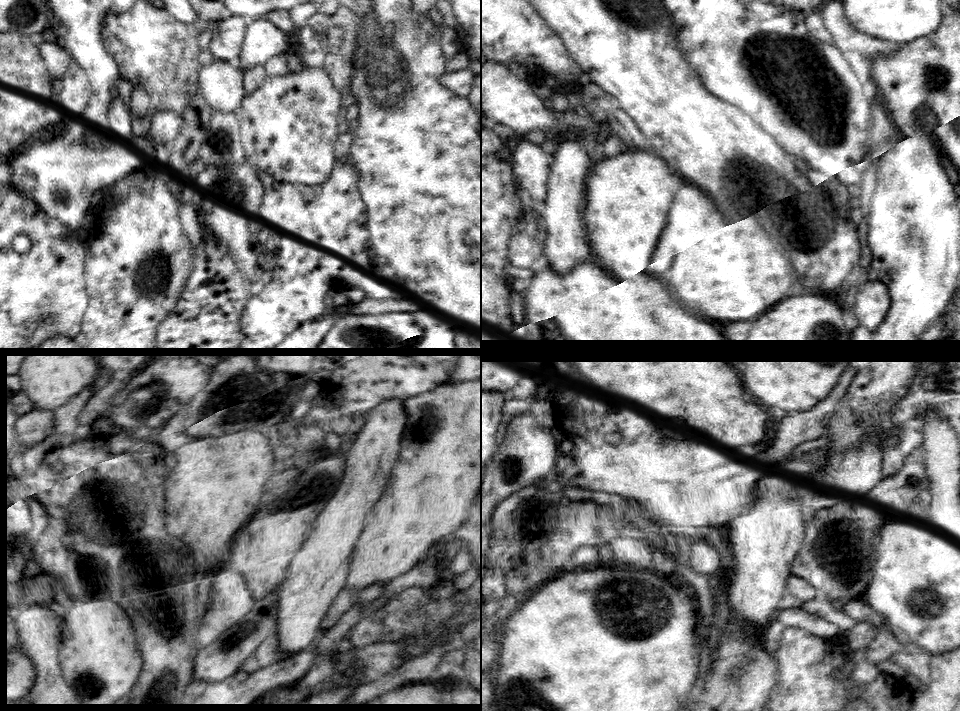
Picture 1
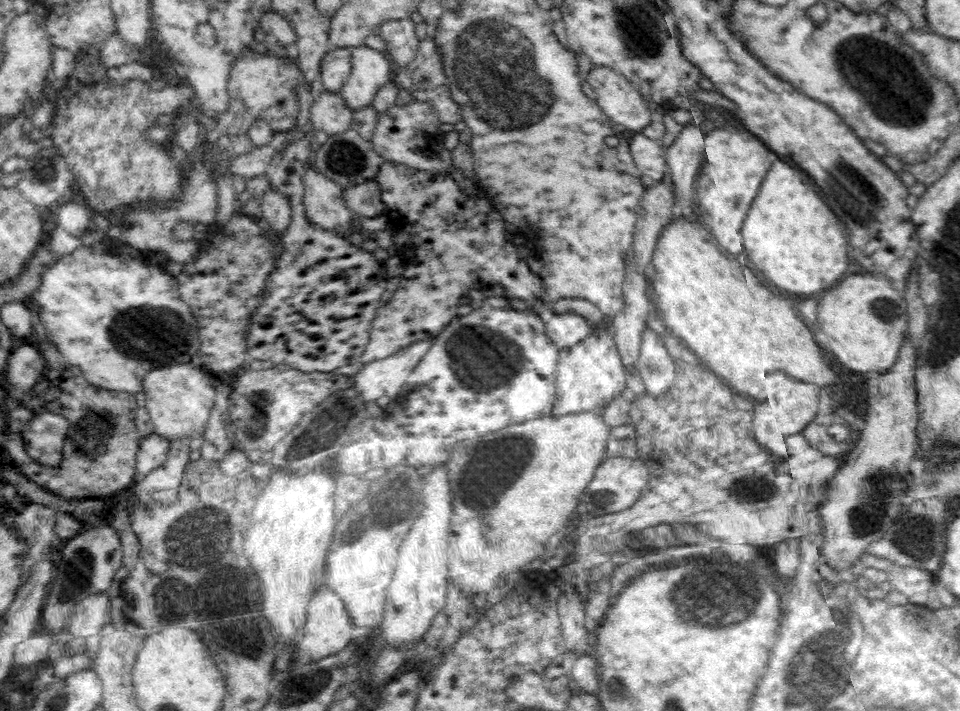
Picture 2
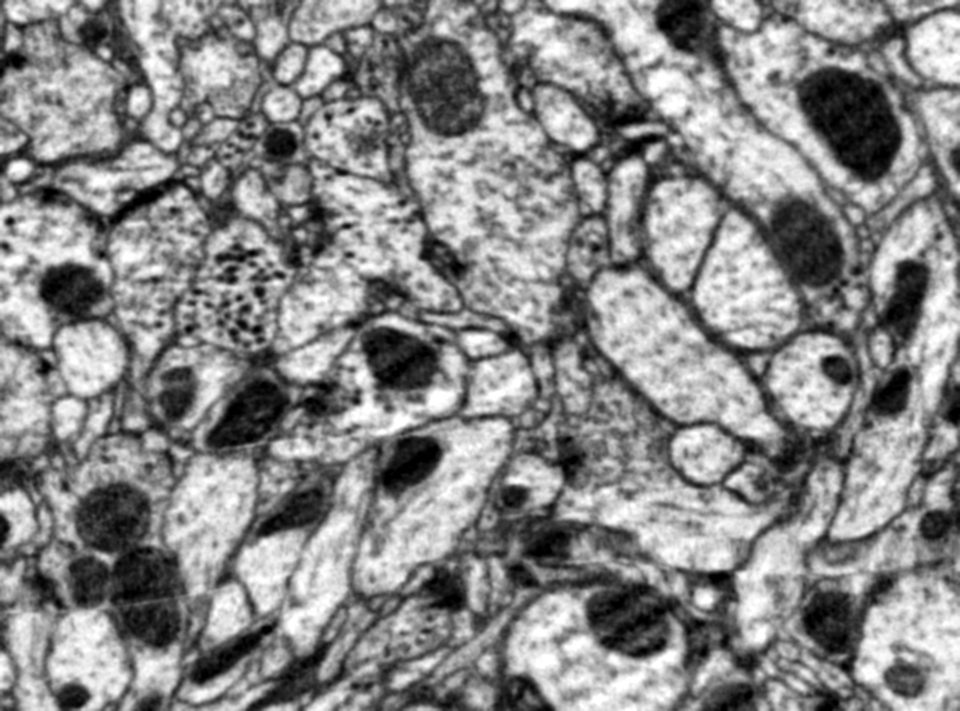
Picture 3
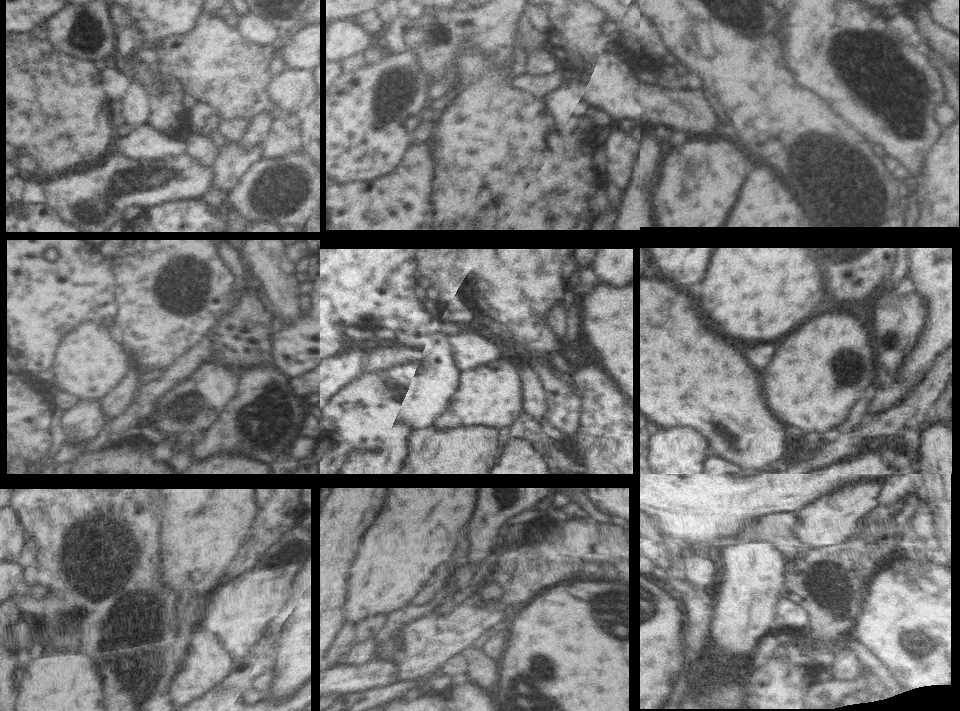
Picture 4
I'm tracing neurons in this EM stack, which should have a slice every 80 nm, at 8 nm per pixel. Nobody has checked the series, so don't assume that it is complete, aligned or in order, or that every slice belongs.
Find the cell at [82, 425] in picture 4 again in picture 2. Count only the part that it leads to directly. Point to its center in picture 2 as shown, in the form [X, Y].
[153, 451]

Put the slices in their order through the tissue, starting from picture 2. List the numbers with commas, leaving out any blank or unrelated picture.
2, 3, 1, 4

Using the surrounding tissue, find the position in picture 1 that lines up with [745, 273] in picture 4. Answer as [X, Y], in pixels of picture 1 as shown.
[716, 262]

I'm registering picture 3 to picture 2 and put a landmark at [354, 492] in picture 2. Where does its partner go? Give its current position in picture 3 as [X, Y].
[274, 487]

